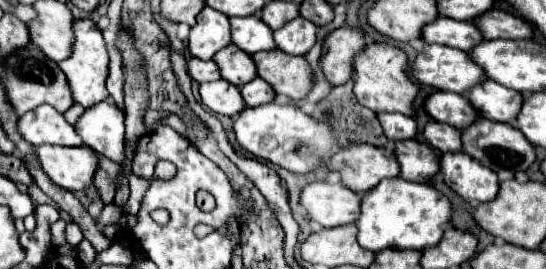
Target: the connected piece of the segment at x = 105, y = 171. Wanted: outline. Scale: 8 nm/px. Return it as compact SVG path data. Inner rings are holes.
M99 157L99 169L95 175L95 187L99 191L99 197L103 203L113 203L117 183L119 183L121 167L113 161L107 161L107 157Z

